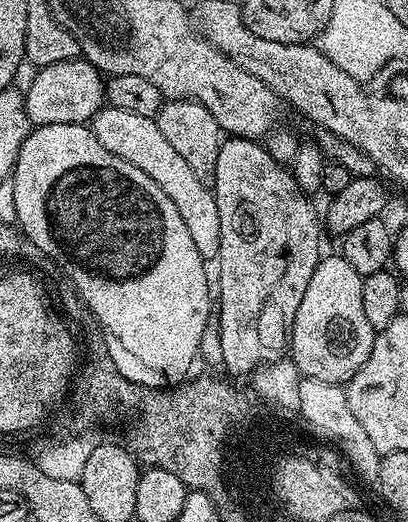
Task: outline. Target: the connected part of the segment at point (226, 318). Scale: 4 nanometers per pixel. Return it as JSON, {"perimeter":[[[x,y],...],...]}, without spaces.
{"perimeter":[[[230,136],[223,141],[217,153],[212,189],[220,215],[221,236],[220,252],[216,259],[216,298],[220,300],[220,306],[216,308],[216,321],[221,340],[220,360],[230,373],[248,376],[261,365],[279,361],[289,349],[296,311],[312,280],[316,264],[322,257],[322,220],[319,215],[316,216],[311,197],[296,184],[293,171],[274,160],[265,145],[255,139]]]}

